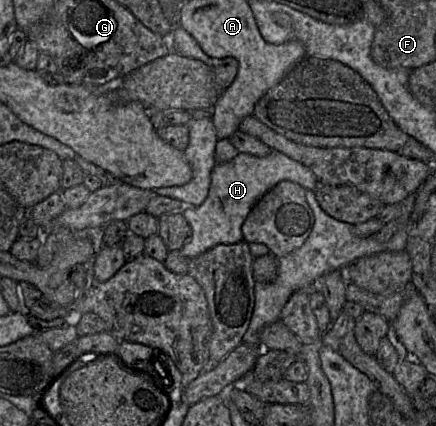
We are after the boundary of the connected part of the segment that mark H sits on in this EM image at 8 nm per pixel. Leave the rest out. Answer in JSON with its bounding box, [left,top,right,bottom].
[180,150,318,259]

